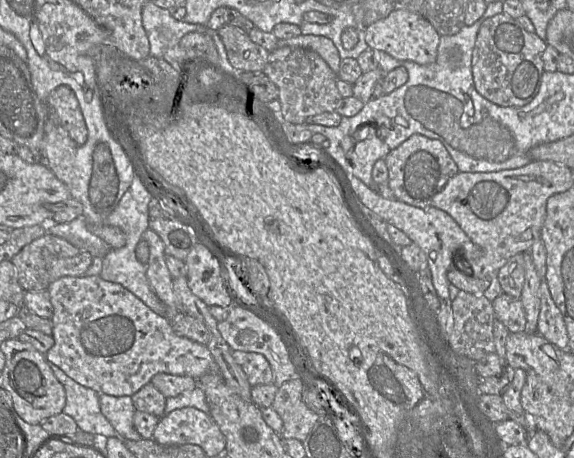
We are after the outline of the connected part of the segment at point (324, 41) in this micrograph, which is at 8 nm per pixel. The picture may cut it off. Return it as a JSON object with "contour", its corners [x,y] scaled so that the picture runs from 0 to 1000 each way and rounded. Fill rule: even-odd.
{"contour":[[[521,76],[502,85],[484,87],[483,103],[523,103],[554,116],[573,142],[584,162],[589,162],[592,138],[591,114],[580,90],[557,76]]]}

